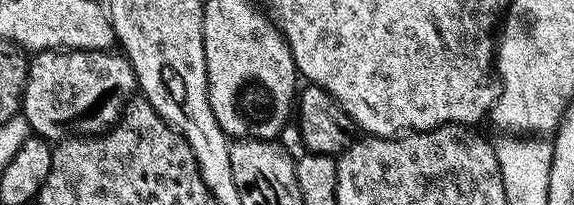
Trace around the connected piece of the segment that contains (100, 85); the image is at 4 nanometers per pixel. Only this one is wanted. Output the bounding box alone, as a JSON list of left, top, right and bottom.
[21,50,136,142]

